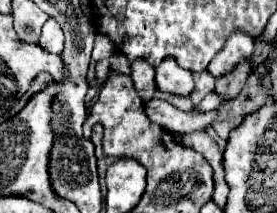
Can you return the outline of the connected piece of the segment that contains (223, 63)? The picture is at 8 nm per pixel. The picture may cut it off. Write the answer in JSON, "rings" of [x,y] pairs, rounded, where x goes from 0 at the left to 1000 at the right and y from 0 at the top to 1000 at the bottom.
{"rings":[[[845,150],[816,216],[780,254],[780,272],[758,291],[751,310],[751,338],[773,357],[773,366],[794,366],[794,357],[816,357],[816,338],[838,338],[859,300],[874,300],[874,282],[903,272],[917,235],[917,188],[874,150]]]}

